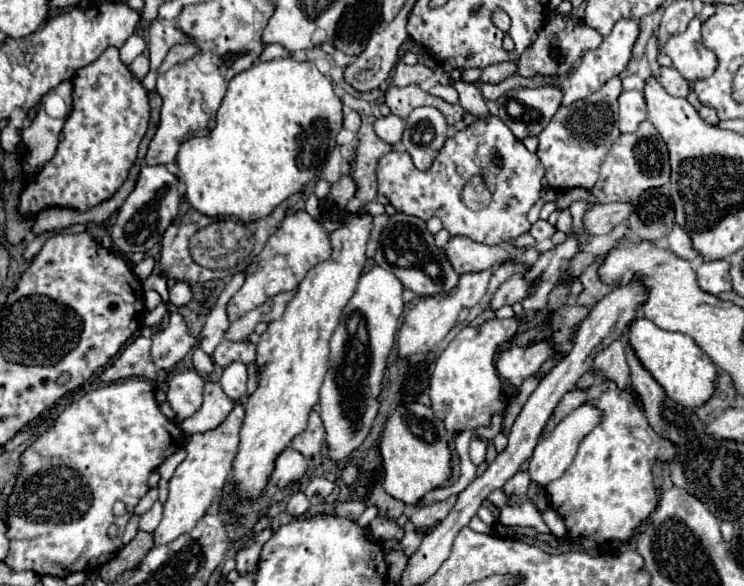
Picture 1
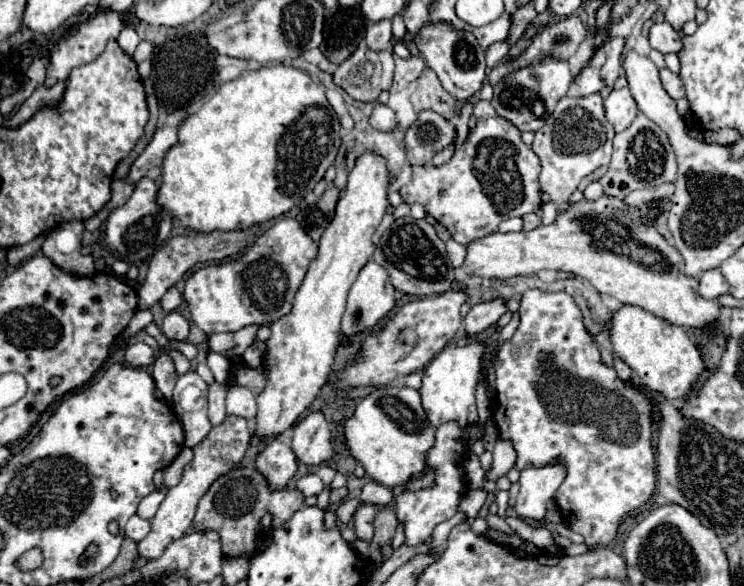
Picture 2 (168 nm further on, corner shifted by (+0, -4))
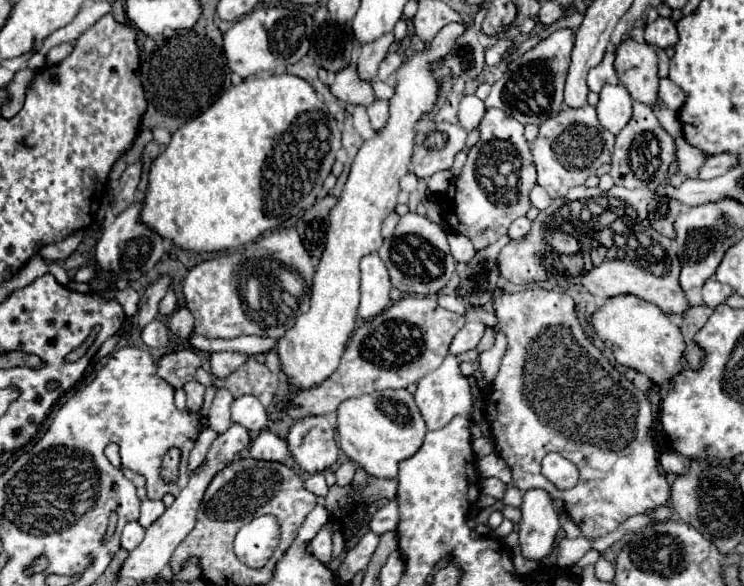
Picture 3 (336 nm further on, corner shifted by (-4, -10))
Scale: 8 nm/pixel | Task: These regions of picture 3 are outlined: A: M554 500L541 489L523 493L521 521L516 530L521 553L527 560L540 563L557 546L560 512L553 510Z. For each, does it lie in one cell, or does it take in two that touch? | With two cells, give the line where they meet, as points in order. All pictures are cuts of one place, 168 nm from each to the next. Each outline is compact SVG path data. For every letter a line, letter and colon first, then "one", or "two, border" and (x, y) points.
A: one

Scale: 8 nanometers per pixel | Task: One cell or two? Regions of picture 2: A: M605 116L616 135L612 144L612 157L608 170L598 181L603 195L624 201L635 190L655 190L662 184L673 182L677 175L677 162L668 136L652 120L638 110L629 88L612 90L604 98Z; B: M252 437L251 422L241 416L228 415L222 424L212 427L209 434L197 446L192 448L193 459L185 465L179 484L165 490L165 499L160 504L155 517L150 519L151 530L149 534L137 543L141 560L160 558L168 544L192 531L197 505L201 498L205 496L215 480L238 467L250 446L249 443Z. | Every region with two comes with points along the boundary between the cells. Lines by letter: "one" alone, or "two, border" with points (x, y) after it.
A: two, border (639, 111), (625, 129), (616, 133)
B: one

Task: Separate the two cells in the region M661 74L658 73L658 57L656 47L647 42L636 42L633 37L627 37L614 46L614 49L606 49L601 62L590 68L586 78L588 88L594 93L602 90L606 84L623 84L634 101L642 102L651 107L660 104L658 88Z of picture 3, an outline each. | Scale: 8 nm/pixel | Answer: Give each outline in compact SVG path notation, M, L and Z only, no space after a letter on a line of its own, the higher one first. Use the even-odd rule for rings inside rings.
M627 37L614 46L613 51L615 73L632 100L649 107L660 104L658 88L661 74L658 73L656 47Z
M608 48L597 66L590 68L586 78L588 88L594 93L602 90L606 84L616 85L619 83L614 67L615 53Z

